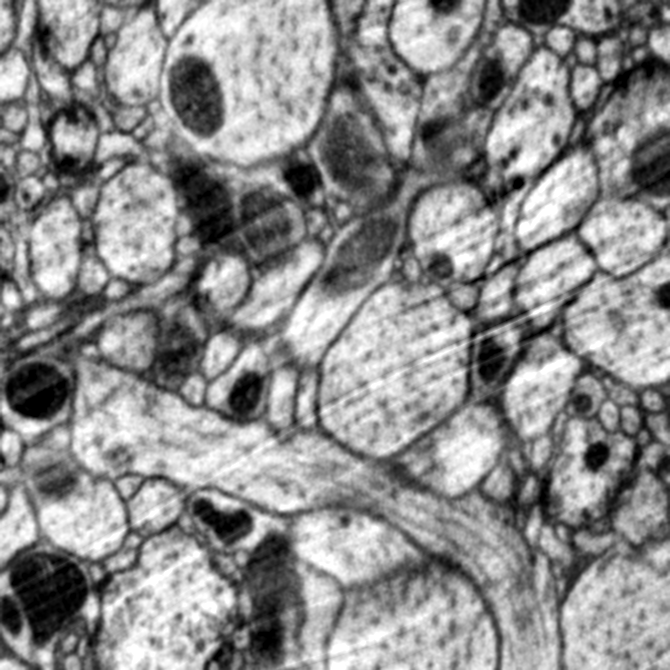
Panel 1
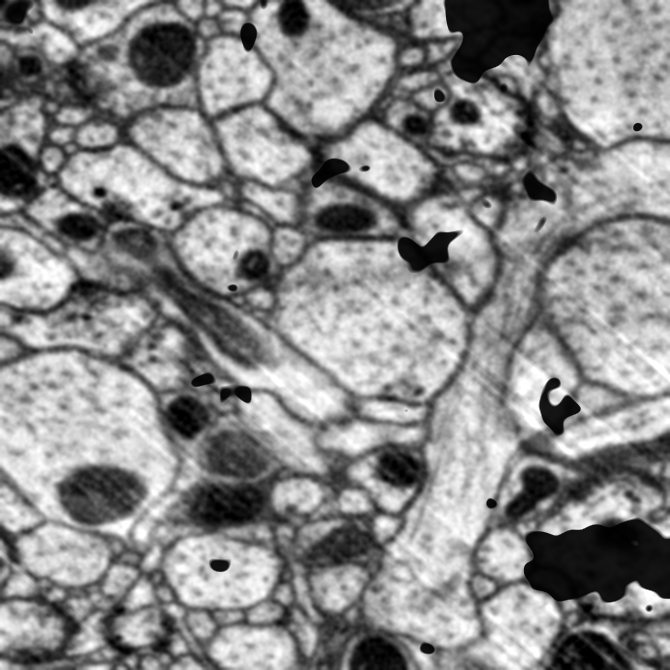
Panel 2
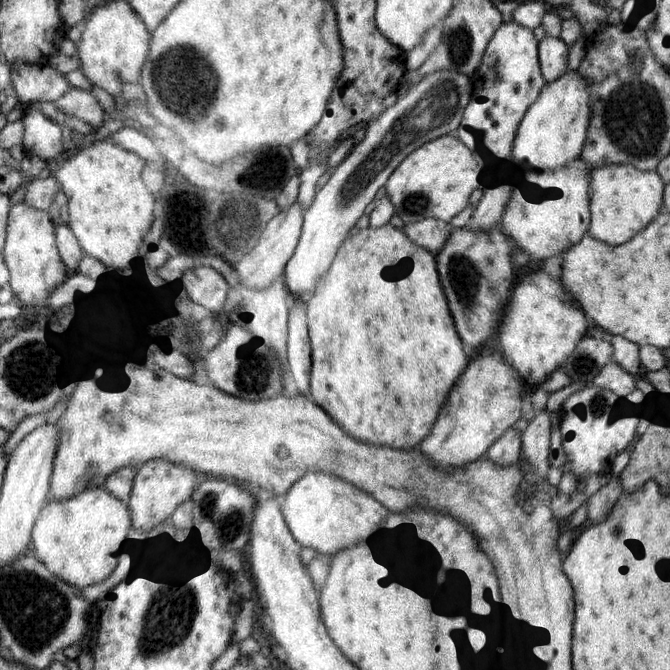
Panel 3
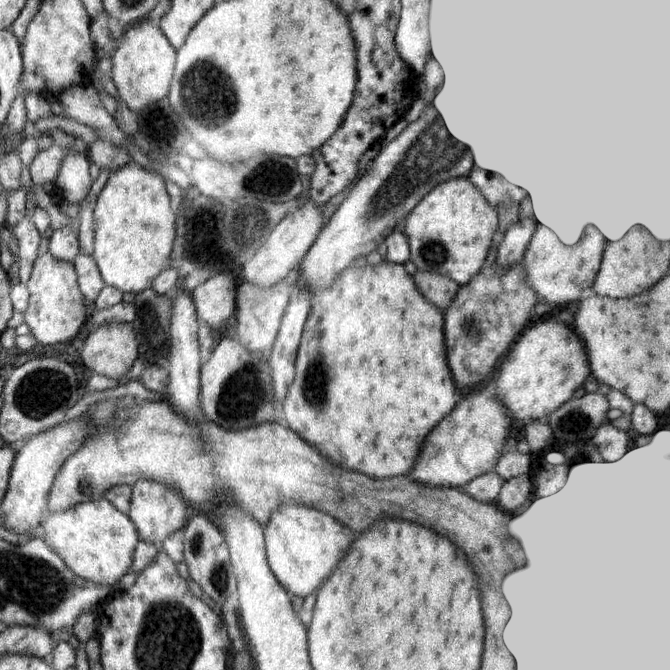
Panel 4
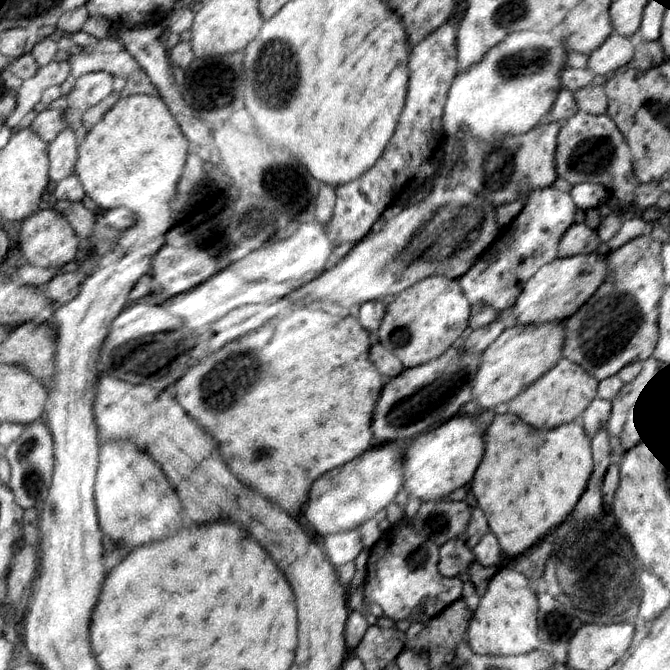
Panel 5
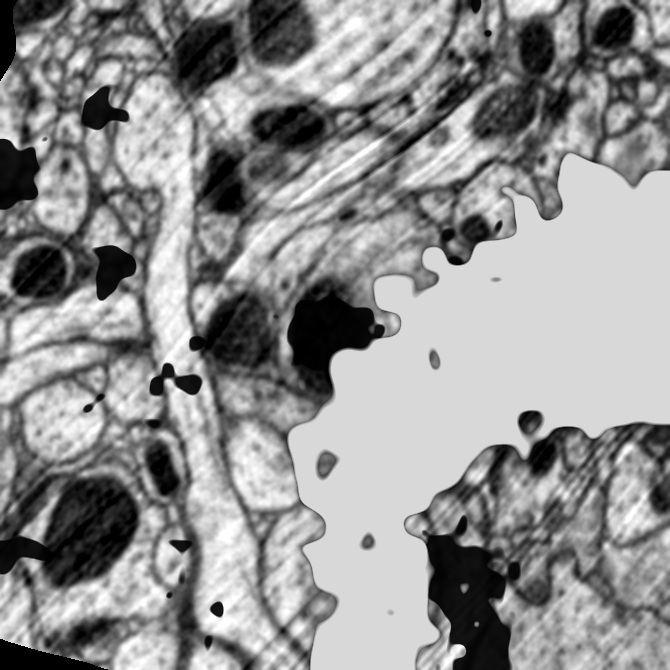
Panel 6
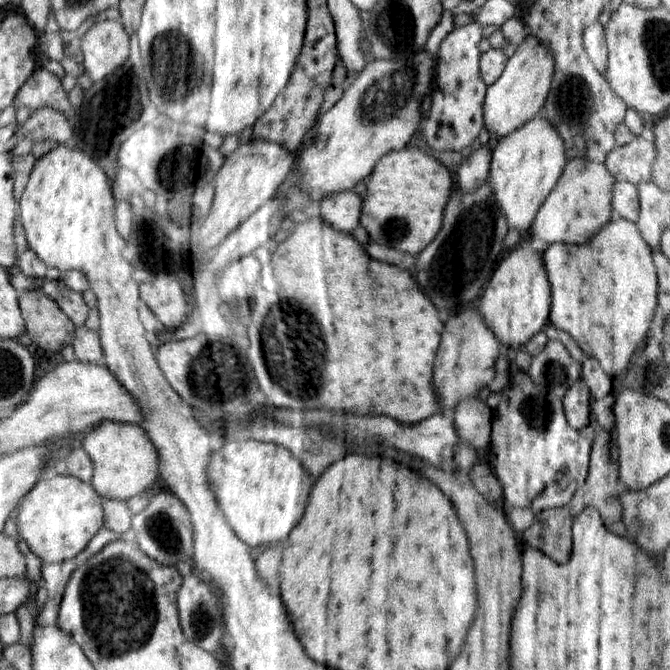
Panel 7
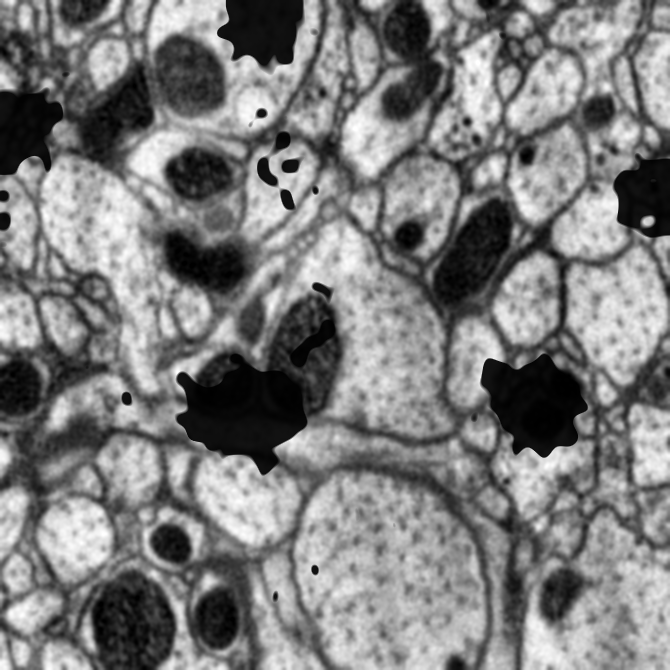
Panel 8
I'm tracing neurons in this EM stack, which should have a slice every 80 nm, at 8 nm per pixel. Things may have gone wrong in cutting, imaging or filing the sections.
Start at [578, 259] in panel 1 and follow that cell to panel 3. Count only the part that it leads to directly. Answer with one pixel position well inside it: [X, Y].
[549, 213]

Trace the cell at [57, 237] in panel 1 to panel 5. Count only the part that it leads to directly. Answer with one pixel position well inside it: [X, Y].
[17, 177]

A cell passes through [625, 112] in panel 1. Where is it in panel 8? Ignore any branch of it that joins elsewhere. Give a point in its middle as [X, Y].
[596, 34]

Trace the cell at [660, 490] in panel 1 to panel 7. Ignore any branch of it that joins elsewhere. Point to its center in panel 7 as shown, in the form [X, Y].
[601, 491]

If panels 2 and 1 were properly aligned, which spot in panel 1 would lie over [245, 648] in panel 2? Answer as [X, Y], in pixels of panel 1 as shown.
[51, 250]

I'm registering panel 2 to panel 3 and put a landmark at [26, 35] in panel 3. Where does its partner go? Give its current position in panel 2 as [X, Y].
[49, 636]

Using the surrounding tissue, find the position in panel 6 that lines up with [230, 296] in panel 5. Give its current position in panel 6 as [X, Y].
[267, 247]

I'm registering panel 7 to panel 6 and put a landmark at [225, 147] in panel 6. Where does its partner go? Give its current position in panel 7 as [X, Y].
[142, 206]

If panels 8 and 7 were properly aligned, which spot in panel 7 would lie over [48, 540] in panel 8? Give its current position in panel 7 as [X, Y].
[35, 517]

